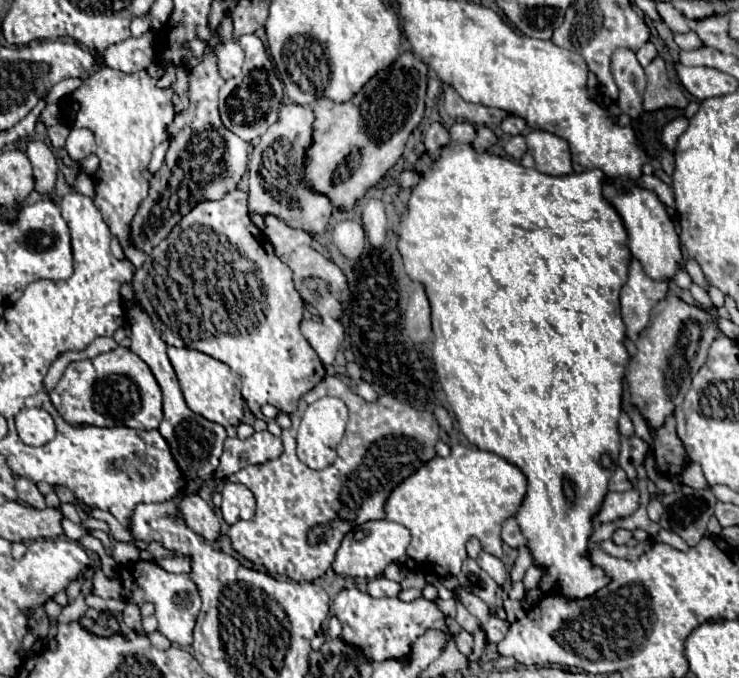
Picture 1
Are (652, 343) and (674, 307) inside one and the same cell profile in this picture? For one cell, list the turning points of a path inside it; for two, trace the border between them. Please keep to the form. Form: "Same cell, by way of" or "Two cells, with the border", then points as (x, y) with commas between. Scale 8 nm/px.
Same cell, by way of (659, 324)

